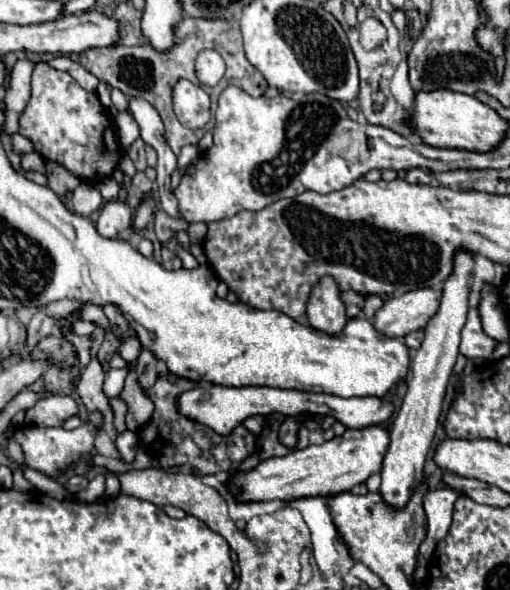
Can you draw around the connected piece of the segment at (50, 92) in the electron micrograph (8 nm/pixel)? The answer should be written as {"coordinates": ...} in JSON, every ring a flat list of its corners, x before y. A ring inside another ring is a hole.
{"coordinates":[[37,63,31,79,31,99,19,117,19,133,33,143,33,149,47,161,55,161,81,181,99,181,109,177,119,163,119,143,113,121,101,105,97,93,85,91,69,73,57,71,47,63]]}

